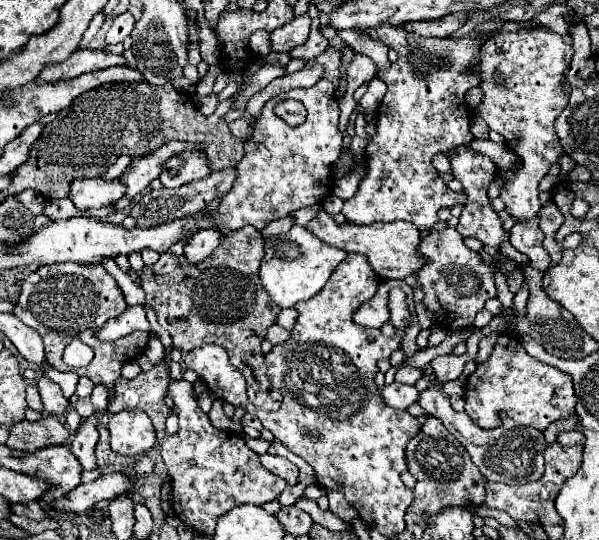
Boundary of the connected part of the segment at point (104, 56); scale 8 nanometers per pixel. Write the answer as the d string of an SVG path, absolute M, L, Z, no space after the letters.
M82 49L74 51L64 63L54 63L46 65L42 71L42 81L44 83L56 83L56 81L68 81L74 77L80 77L88 71L100 71L112 65L126 65L126 59L122 55L112 55L106 51L92 51L92 49Z

